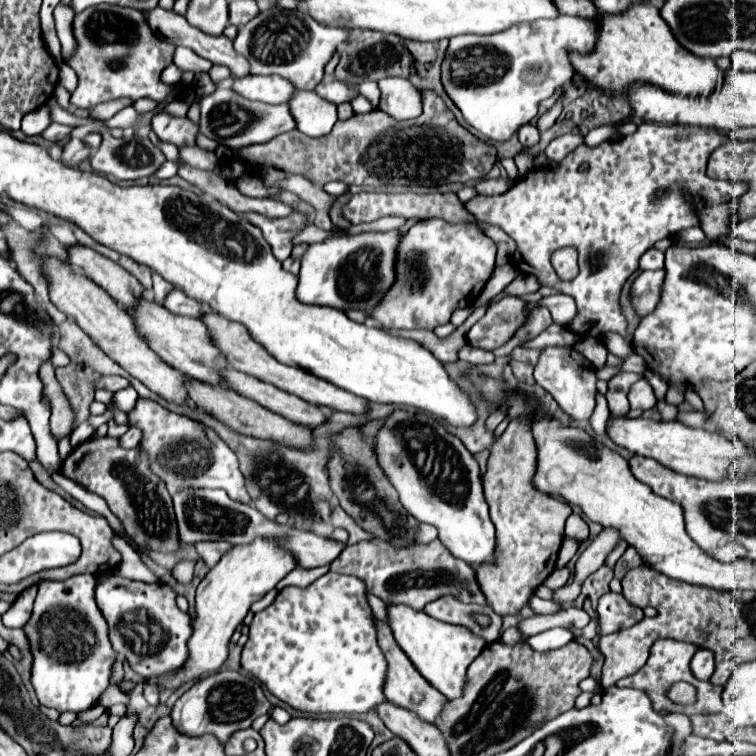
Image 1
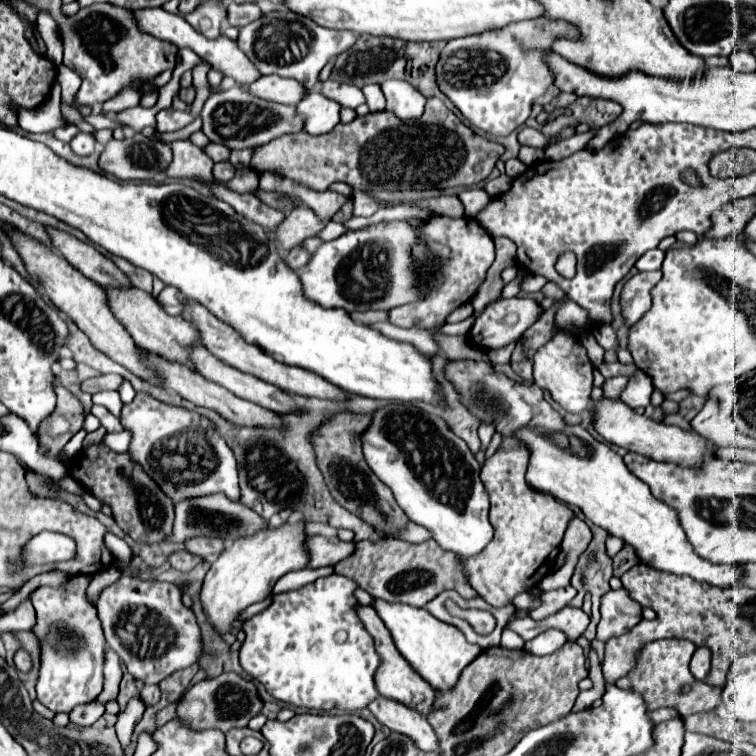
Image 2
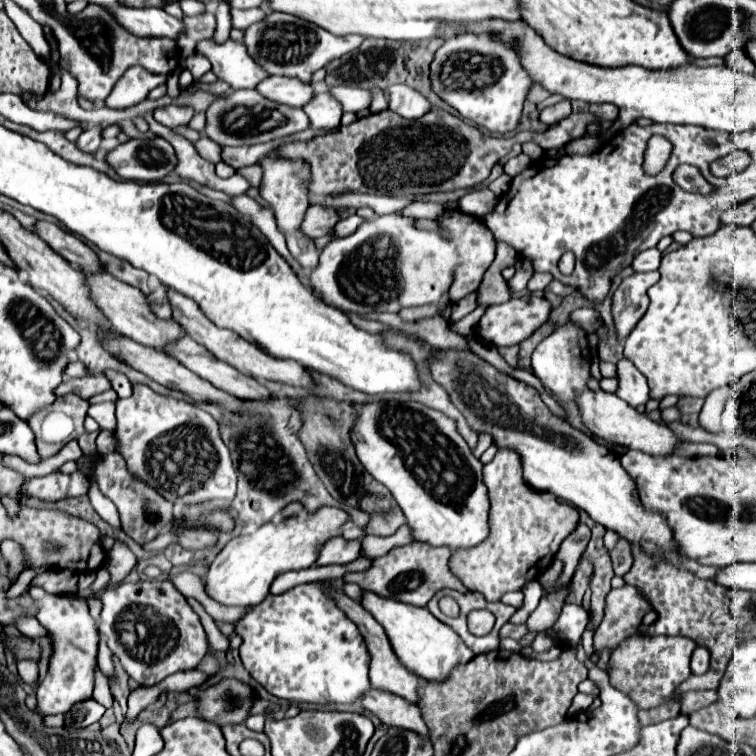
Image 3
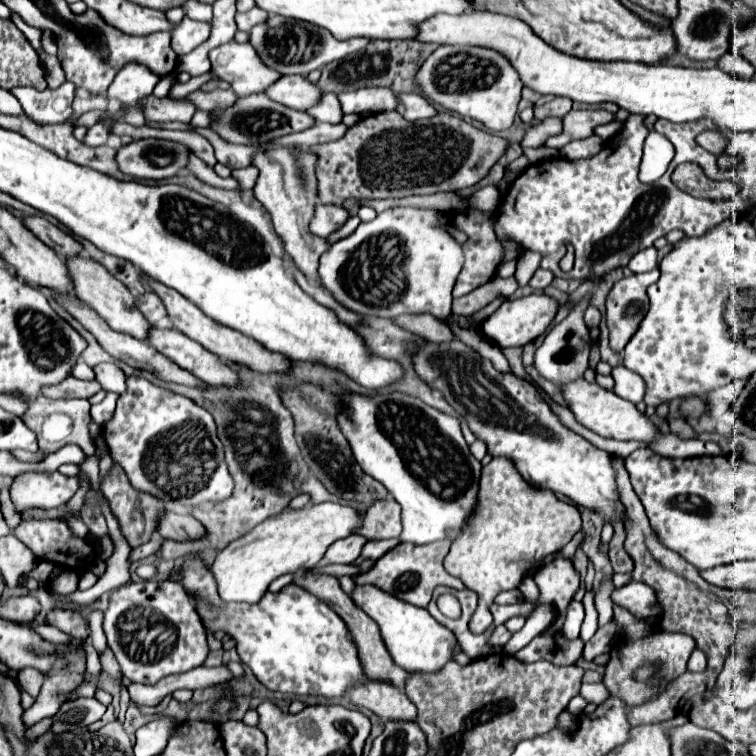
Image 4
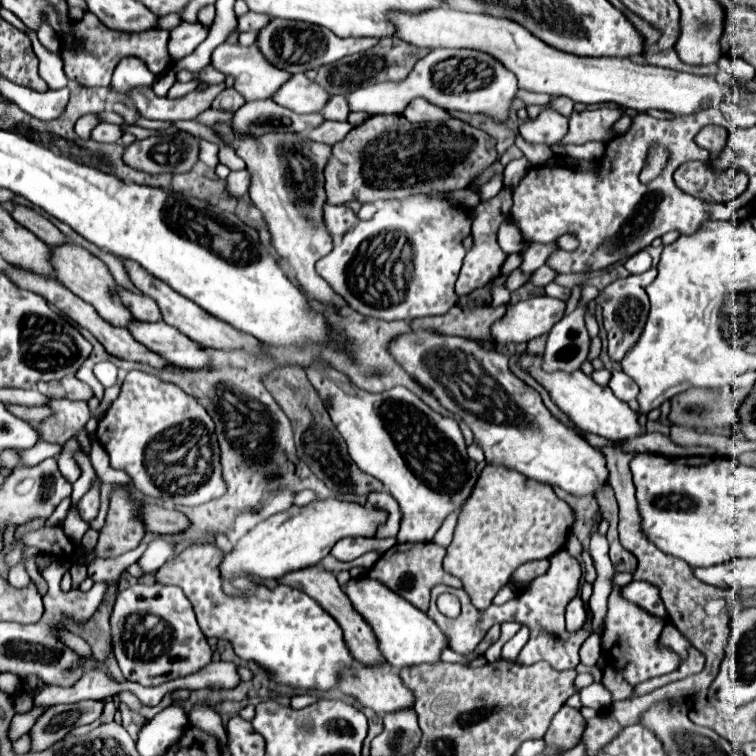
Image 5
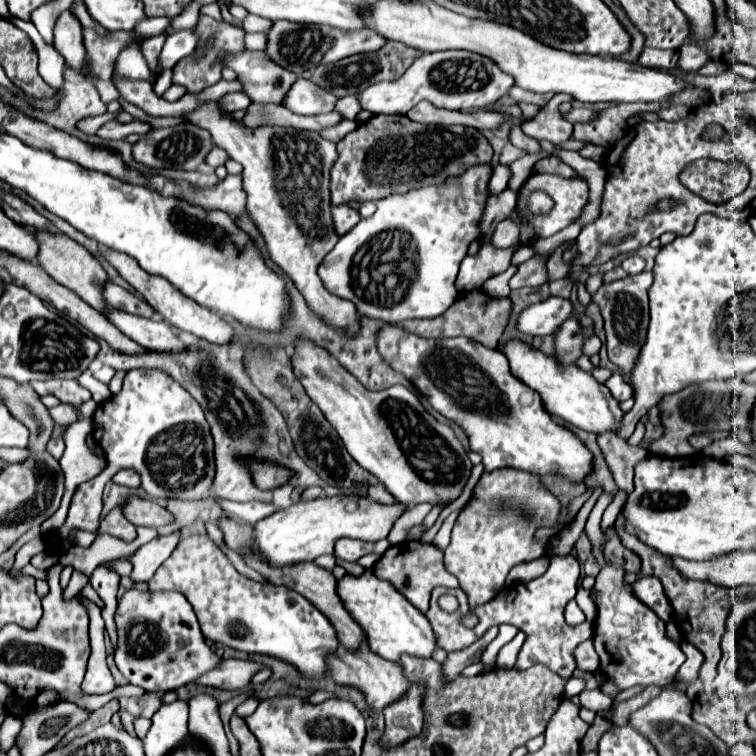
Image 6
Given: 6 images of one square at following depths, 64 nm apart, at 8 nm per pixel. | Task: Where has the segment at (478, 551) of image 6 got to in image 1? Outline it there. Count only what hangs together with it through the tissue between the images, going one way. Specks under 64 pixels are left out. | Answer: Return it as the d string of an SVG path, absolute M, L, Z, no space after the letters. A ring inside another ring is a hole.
M514 420L492 444L488 468L482 476L490 520L496 526L496 560L476 568L476 578L488 596L488 606L500 616L516 614L534 590L556 568L556 556L564 538L564 522L572 514L564 500L540 492L532 484L536 470L536 446L528 422ZM552 558L552 568L550 568Z

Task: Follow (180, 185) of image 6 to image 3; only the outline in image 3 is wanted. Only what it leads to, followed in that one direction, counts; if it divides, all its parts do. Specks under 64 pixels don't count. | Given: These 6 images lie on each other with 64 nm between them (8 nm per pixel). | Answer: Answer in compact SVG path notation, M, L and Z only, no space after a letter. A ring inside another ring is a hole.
M254 164L254 166L246 166L246 168L240 168L240 170L236 170L240 176L244 176L246 180L248 180L248 184L250 186L254 186L254 188L258 188L260 186L260 180L262 180L262 168L258 166L258 164Z

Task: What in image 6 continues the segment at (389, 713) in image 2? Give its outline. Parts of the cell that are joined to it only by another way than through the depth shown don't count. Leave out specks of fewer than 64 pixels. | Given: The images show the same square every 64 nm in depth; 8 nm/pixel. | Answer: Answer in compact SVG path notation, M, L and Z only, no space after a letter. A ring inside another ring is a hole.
M364 644L364 648L360 648L360 652L344 652L344 648L338 648L336 652L332 652L332 656L328 656L328 672L334 682L350 684L350 686L356 686L358 690L362 690L366 694L368 706L378 708L378 710L382 710L390 702L398 700L410 686L408 680L404 678L404 670L400 668L400 664L392 664L390 660L380 658L378 654L374 654L368 648L368 644Z

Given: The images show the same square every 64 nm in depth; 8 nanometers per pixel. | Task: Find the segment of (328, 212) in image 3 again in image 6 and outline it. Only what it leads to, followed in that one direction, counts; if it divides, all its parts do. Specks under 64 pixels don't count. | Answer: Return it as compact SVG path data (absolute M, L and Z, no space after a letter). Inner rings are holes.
M348 204L346 206L334 206L332 216L334 216L338 236L344 236L350 228L354 228L360 222L360 212Z

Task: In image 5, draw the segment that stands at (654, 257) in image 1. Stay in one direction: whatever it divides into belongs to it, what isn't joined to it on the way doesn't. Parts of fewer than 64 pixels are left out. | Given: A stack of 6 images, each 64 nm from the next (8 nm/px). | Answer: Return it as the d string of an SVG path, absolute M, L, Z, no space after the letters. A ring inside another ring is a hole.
M638 252L638 254L634 254L632 258L628 258L626 264L624 264L624 268L626 268L630 274L642 274L642 272L646 272L650 266L652 266L652 258L650 258L648 252Z

